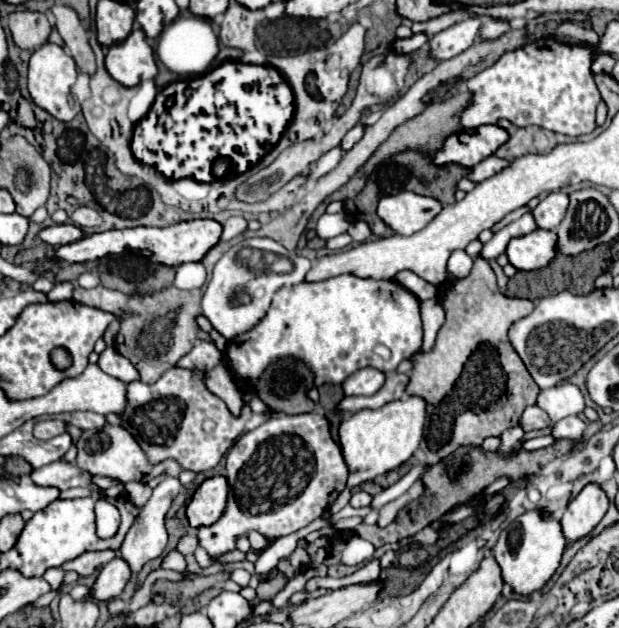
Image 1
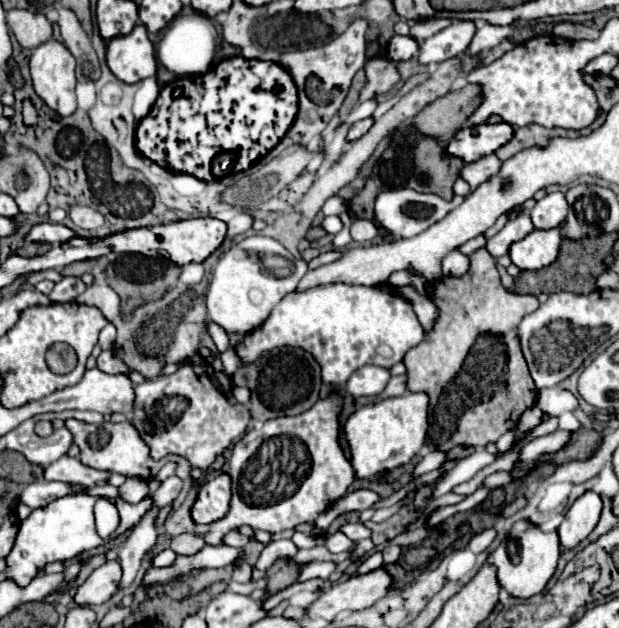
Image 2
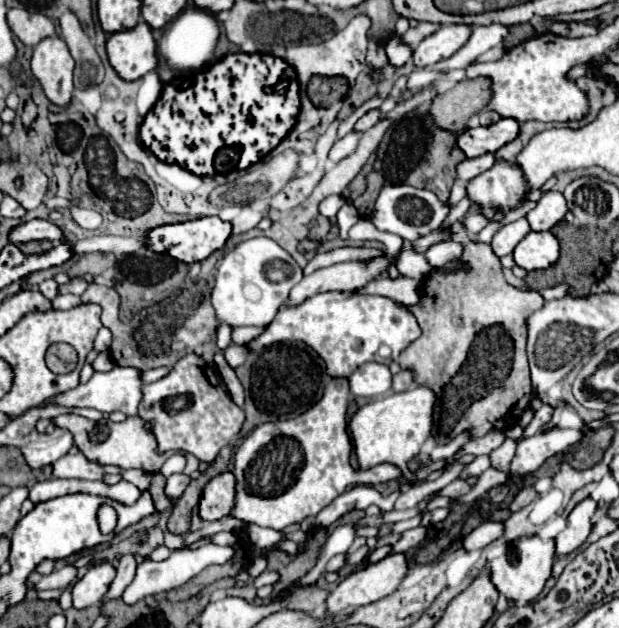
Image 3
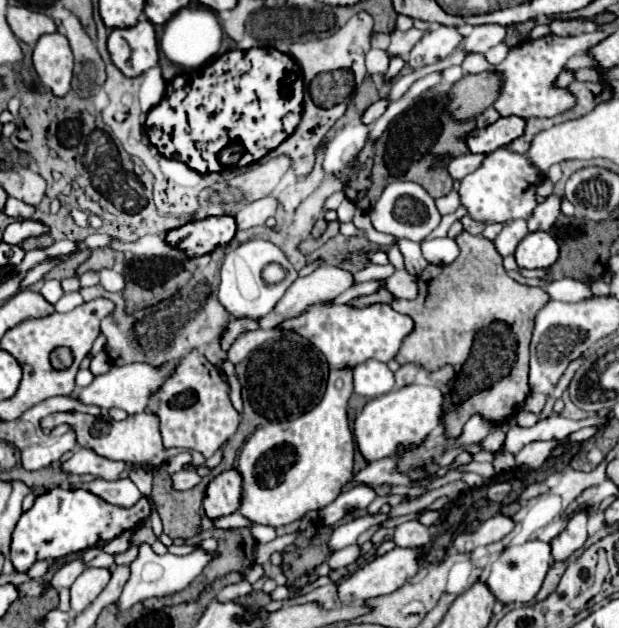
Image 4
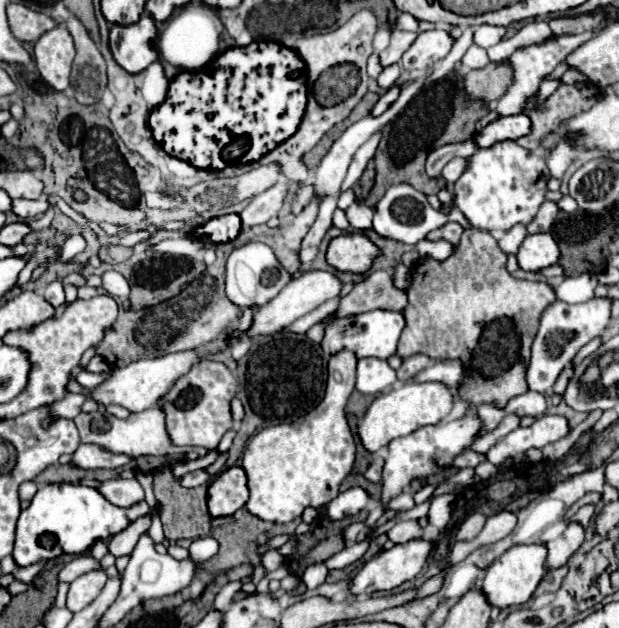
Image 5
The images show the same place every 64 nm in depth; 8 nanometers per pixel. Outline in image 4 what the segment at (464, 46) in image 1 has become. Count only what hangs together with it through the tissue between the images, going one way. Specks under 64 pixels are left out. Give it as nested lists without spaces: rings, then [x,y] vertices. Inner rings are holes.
[[[436,26],[418,40],[418,44],[410,50],[408,66],[412,70],[434,64],[438,60],[448,58],[456,46],[462,42],[462,34],[456,28],[450,26]]]

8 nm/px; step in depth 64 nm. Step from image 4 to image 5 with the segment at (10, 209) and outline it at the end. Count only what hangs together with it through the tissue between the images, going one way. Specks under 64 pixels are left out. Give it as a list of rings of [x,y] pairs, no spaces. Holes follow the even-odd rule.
[[[38,198],[38,200],[14,200],[14,212],[24,218],[24,220],[32,220],[36,218],[38,214],[44,214],[46,210],[50,210],[50,202]]]

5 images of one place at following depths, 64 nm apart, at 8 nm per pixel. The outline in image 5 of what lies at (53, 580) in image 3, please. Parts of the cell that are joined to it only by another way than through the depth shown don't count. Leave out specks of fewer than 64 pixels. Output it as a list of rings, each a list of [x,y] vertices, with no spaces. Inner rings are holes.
[[[76,556],[72,562],[68,562],[62,570],[60,570],[60,580],[62,582],[72,582],[72,580],[76,580],[78,576],[82,576],[82,574],[86,574],[86,572],[92,572],[92,570],[102,570],[102,566],[100,566],[100,562],[96,560],[96,558],[92,558],[92,556]]]

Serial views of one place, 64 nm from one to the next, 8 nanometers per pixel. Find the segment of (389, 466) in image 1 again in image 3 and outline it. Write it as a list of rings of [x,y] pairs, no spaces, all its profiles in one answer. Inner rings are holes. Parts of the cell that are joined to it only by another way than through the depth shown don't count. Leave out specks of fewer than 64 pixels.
[[[416,386],[408,392],[392,392],[382,398],[376,398],[374,402],[364,404],[348,424],[360,468],[368,470],[376,464],[390,462],[404,470],[406,462],[420,452],[422,444],[434,428],[434,406],[436,394],[428,386]]]

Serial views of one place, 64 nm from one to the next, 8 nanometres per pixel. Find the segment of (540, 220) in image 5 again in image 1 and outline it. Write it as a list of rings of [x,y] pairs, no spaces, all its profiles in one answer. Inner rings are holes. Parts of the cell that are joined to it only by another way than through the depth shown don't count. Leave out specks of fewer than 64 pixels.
[[[550,192],[532,210],[532,216],[534,216],[534,220],[536,220],[536,224],[540,228],[554,230],[560,224],[560,220],[564,218],[566,208],[568,208],[568,194],[564,194],[564,192]]]

